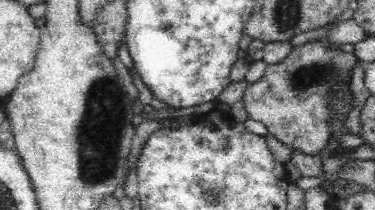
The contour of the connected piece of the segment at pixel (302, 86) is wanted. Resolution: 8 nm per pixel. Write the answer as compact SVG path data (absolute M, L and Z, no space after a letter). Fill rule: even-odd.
M310 41L295 46L283 61L268 65L265 75L259 81L247 84L242 100L248 118L263 122L269 130L269 135L280 140L291 150L297 149L313 157L320 156L320 152L328 145L334 125L339 121L345 121L352 108L352 96L348 88L357 60L358 57L352 48L335 48L329 41ZM299 95L305 95L305 101L302 101Z

